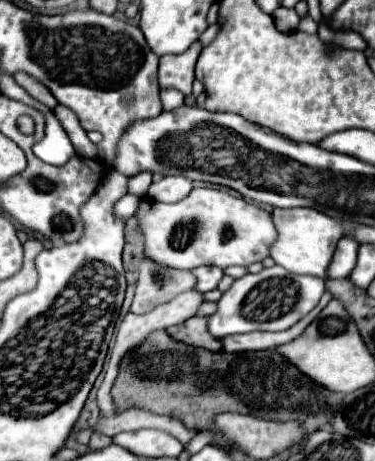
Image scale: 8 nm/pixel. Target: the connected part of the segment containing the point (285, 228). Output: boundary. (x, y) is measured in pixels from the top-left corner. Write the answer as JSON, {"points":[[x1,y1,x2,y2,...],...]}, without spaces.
{"points":[[274,208,272,216,278,230,278,240,270,250,274,262,292,274,326,278,337,243,343,236,341,222,314,208]]}

